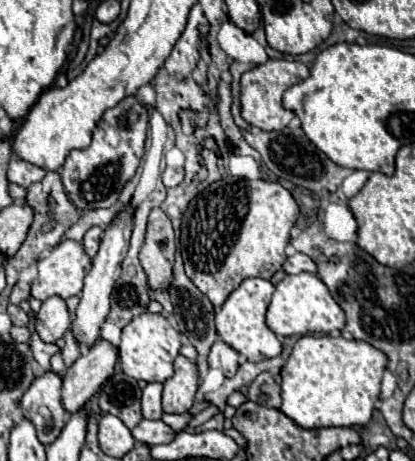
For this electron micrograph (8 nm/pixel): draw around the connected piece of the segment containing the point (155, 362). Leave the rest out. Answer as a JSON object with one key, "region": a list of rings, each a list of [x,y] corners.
{"region":[[[142,313],[122,329],[122,341],[118,345],[122,371],[134,379],[142,379],[148,383],[152,381],[164,383],[174,373],[172,361],[178,355],[180,345],[182,345],[182,335],[176,329],[172,329],[162,315]]]}

